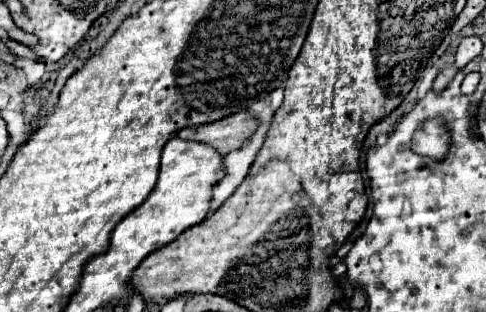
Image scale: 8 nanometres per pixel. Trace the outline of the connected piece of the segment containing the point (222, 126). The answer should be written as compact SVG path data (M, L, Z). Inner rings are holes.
M242 111L242 113L234 113L234 117L226 117L222 121L214 121L210 125L198 125L198 127L190 127L190 129L182 129L180 135L182 139L194 139L200 143L208 143L212 147L216 147L222 155L228 155L234 149L240 149L244 141L248 141L256 129L258 129L258 121L252 113Z

